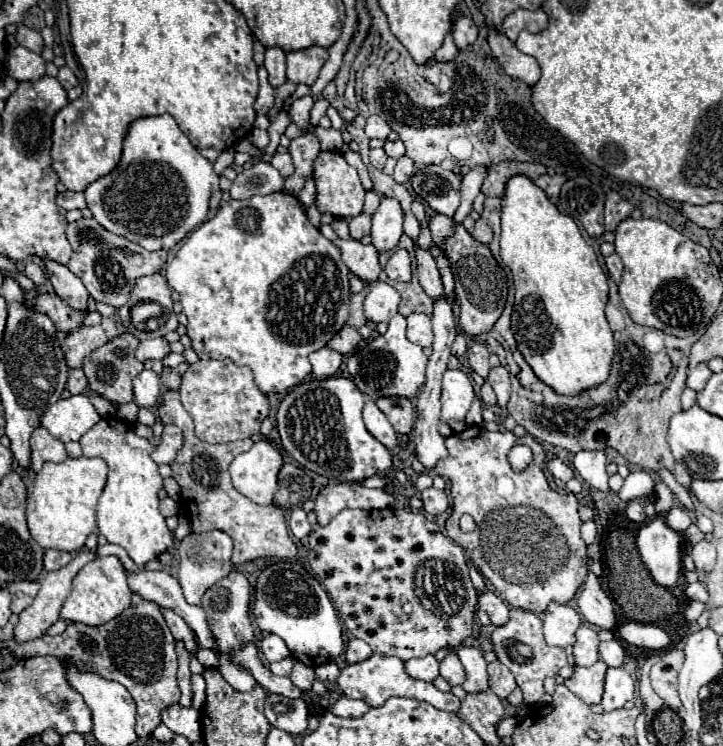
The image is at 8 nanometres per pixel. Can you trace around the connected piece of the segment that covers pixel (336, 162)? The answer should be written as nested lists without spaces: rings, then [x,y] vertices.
[[[322,151],[314,163],[314,179],[316,179],[316,205],[322,213],[332,213],[334,217],[356,217],[362,213],[364,205],[364,189],[360,185],[358,171],[346,163],[342,153],[338,151]]]

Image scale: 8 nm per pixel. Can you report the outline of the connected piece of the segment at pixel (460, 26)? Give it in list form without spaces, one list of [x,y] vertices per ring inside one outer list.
[[[462,17],[456,21],[454,29],[452,29],[452,37],[454,37],[454,43],[458,49],[464,49],[468,45],[472,45],[478,37],[478,27],[474,25],[472,19],[468,17]]]

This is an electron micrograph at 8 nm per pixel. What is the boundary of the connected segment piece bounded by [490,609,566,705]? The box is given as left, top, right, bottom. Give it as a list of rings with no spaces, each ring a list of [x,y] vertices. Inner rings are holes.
[[[510,609],[510,619],[506,625],[494,627],[492,635],[492,645],[494,645],[494,653],[498,657],[500,663],[504,663],[514,679],[516,685],[522,689],[524,693],[524,701],[534,705],[542,699],[544,695],[544,679],[546,677],[556,677],[560,667],[566,665],[566,653],[560,647],[548,647],[542,635],[542,621],[538,615],[534,615],[532,611],[526,609]]]

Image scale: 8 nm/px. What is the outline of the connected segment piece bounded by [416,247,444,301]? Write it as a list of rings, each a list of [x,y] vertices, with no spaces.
[[[416,247],[416,257],[418,257],[418,279],[422,289],[426,291],[426,295],[430,299],[442,299],[444,297],[444,289],[442,289],[442,281],[440,281],[440,273],[436,269],[436,263],[432,259],[432,255],[424,249]]]

